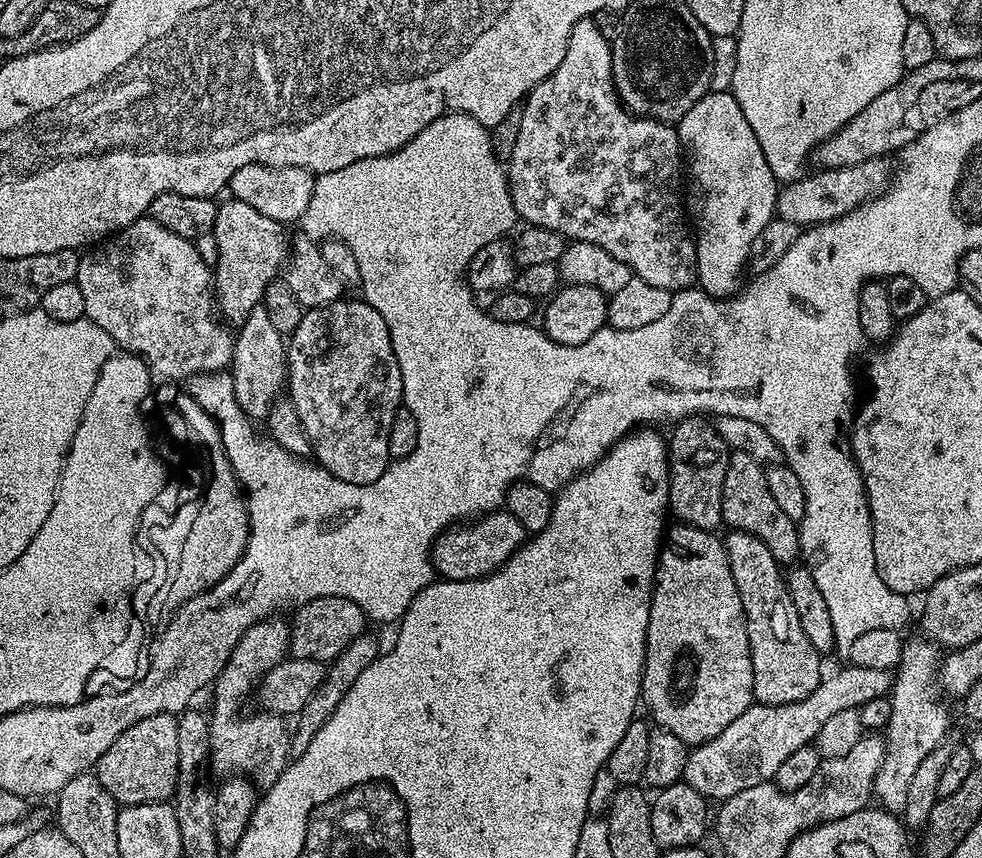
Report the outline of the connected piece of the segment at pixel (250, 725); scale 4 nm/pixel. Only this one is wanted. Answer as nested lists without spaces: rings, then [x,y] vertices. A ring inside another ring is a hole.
[[[269,618],[259,620],[234,646],[226,666],[216,675],[211,685],[212,700],[216,705],[212,708],[209,726],[209,742],[212,747],[211,771],[220,778],[232,778],[239,774],[251,778],[261,789],[267,790],[275,780],[284,773],[290,763],[288,746],[290,728],[285,717],[274,716],[267,711],[257,711],[257,716],[243,716],[240,707],[247,696],[253,695],[254,689],[264,676],[289,655],[287,619]]]

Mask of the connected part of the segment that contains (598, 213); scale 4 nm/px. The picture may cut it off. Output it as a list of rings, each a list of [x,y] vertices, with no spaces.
[[[595,19],[579,20],[570,30],[570,42],[566,46],[566,55],[558,62],[558,70],[548,76],[542,83],[532,89],[523,101],[524,113],[520,116],[520,129],[516,132],[516,141],[512,144],[512,157],[506,160],[508,189],[516,207],[517,217],[529,225],[545,227],[557,231],[569,241],[590,242],[602,246],[606,254],[618,258],[631,270],[633,277],[648,282],[650,286],[661,287],[670,293],[680,292],[683,288],[693,287],[696,279],[696,242],[686,219],[686,204],[682,199],[682,149],[679,131],[671,123],[663,120],[649,120],[646,116],[633,116],[624,107],[620,95],[616,92],[616,81],[612,78],[613,45],[598,30]]]

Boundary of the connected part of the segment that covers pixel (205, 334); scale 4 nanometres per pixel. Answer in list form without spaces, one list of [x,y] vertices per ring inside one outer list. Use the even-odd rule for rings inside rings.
[[[151,218],[135,220],[130,226],[120,229],[119,232],[109,235],[103,242],[89,247],[80,257],[78,274],[75,279],[76,285],[82,290],[82,299],[86,301],[85,317],[96,323],[97,329],[104,332],[112,340],[121,344],[123,351],[135,354],[144,359],[145,364],[157,377],[165,376],[168,380],[187,381],[189,376],[202,374],[203,372],[219,372],[227,369],[232,362],[232,346],[234,343],[233,333],[226,327],[225,321],[218,315],[218,305],[214,299],[214,272],[206,262],[198,255],[195,243],[182,238],[178,234],[170,234],[166,226],[154,222]]]

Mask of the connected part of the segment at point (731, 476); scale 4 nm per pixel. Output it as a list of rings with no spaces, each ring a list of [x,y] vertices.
[[[733,451],[729,455],[726,466],[726,482],[722,482],[722,514],[724,515],[724,524],[729,529],[737,532],[749,532],[762,538],[762,542],[766,542],[766,546],[770,546],[770,554],[774,554],[774,558],[782,566],[791,565],[795,561],[792,559],[797,559],[800,556],[800,529],[797,521],[791,520],[778,507],[778,501],[774,499],[774,494],[768,485],[767,471],[750,454]]]

